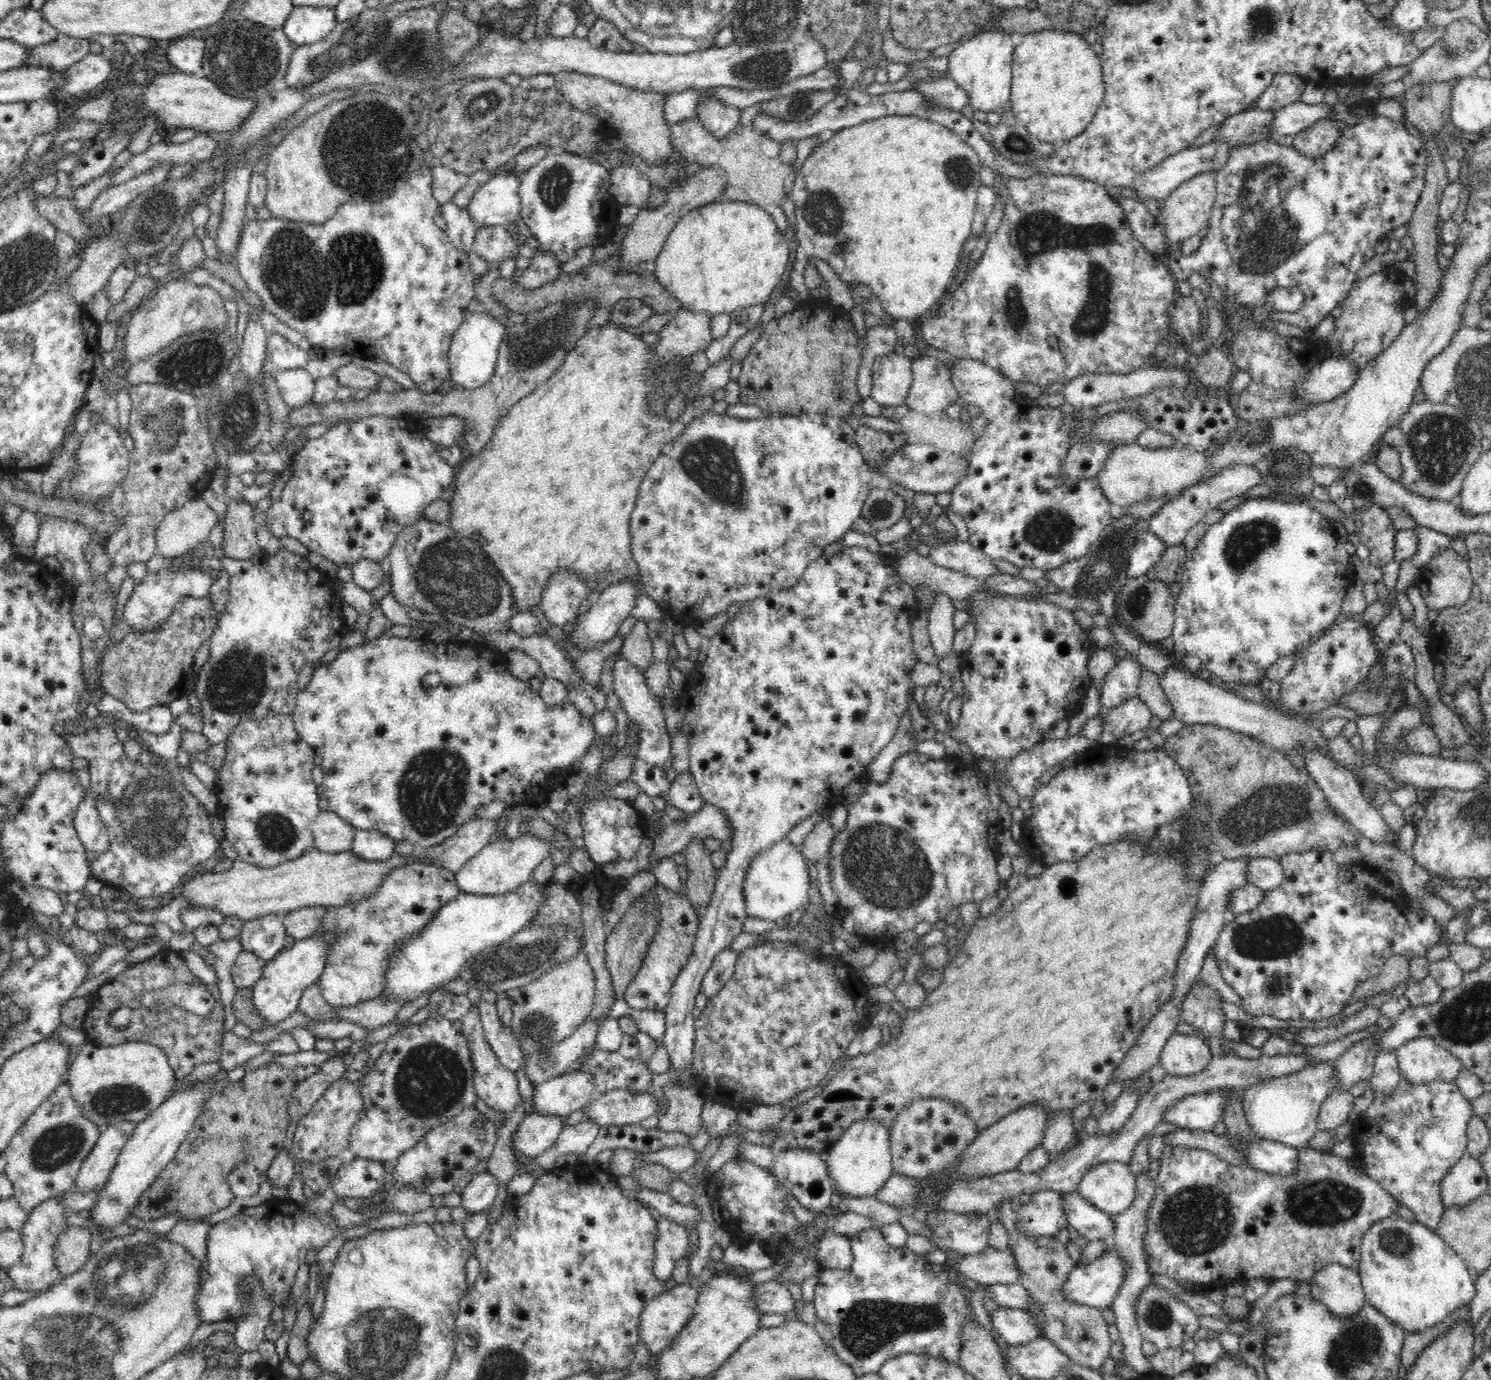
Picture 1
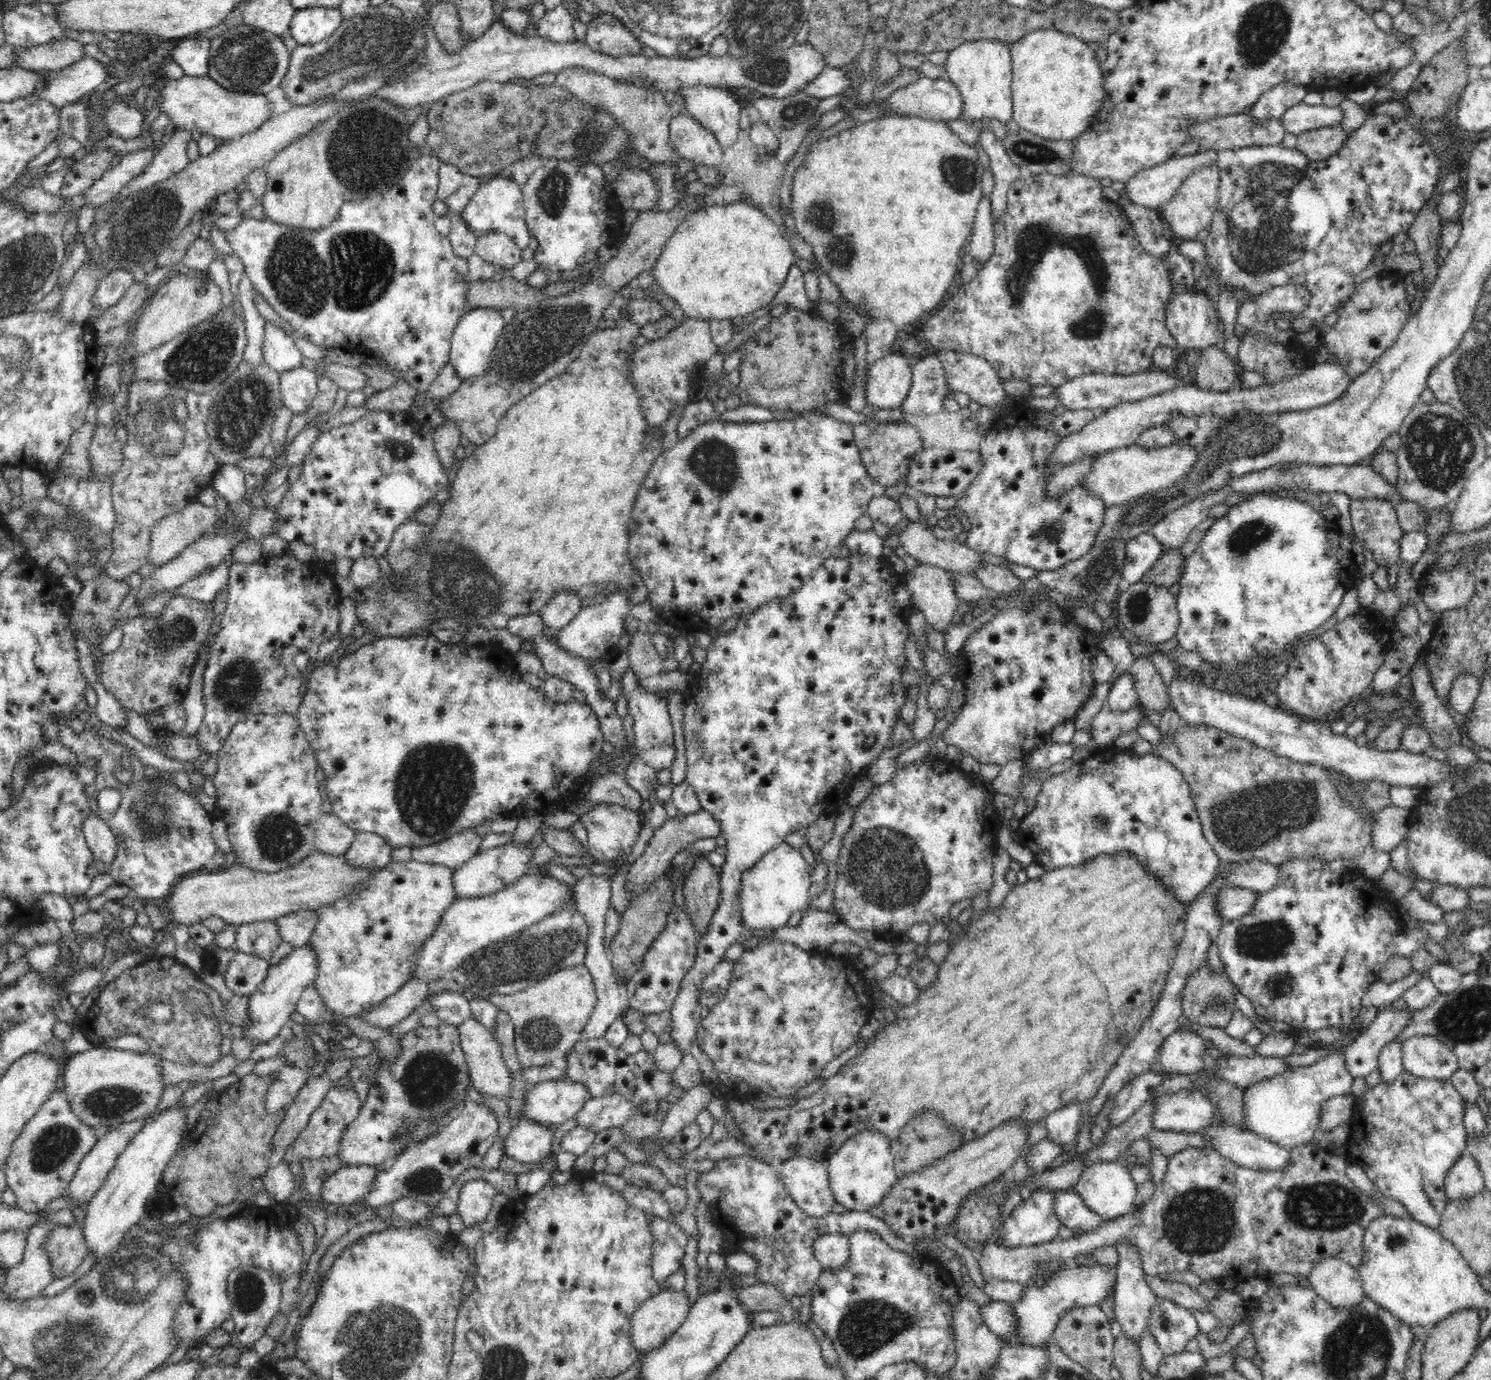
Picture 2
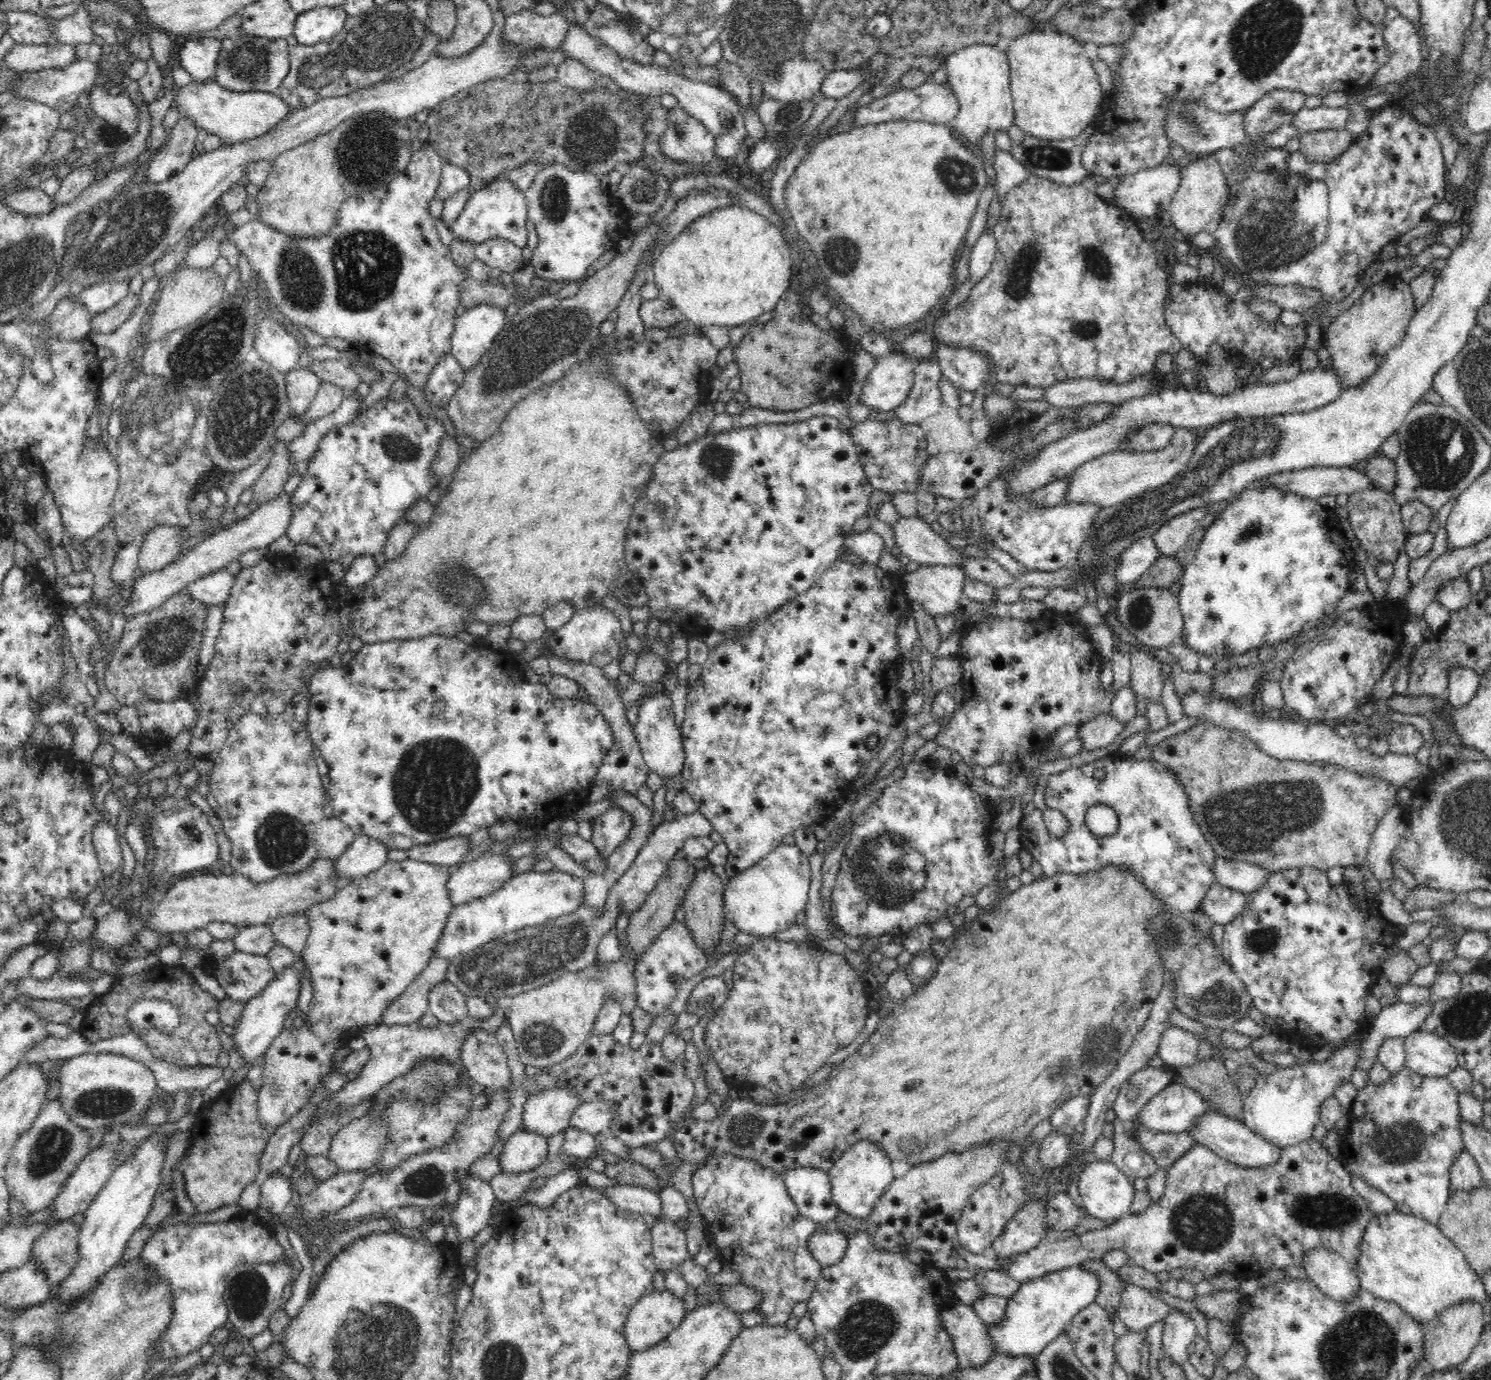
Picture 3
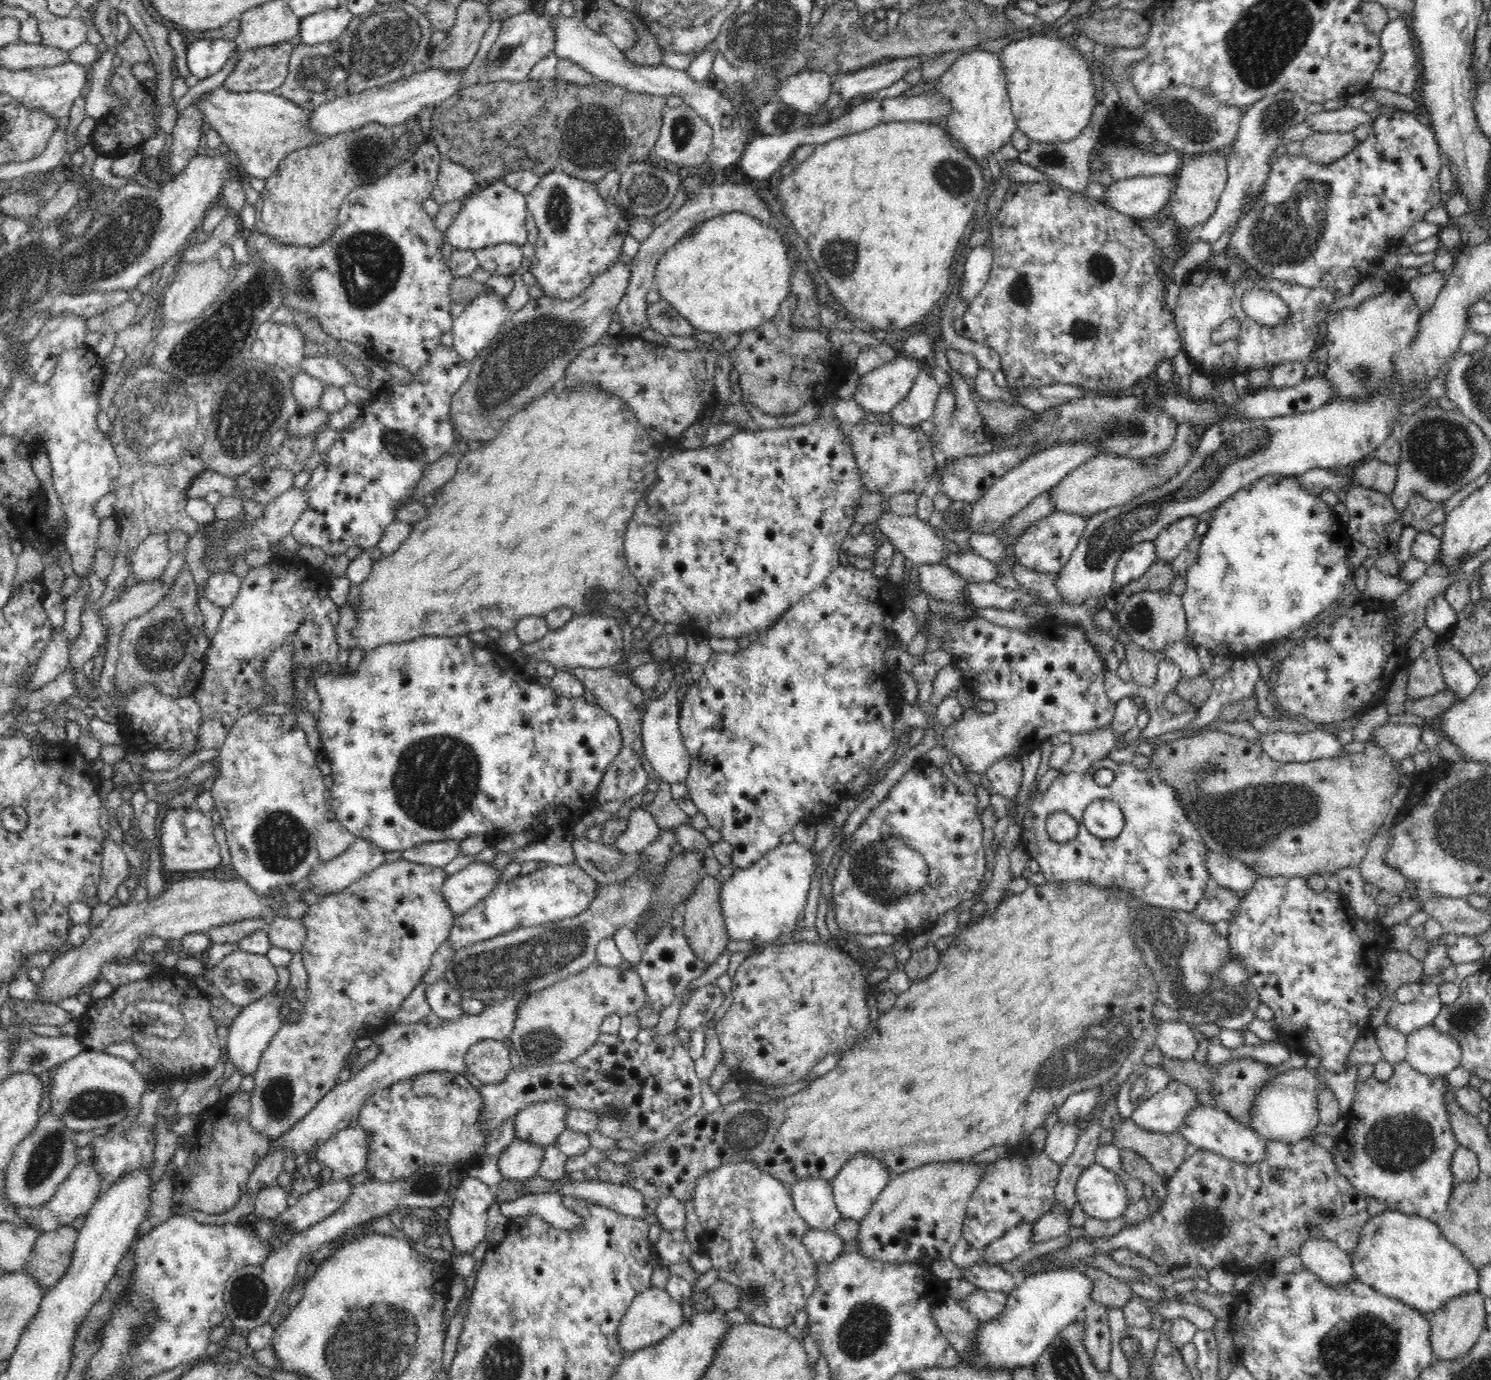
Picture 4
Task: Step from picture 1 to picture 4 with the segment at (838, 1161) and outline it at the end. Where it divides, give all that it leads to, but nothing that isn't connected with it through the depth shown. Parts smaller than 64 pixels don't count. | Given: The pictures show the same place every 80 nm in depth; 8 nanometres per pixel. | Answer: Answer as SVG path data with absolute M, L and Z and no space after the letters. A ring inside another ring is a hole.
M856 1153L848 1162L845 1162L830 1182L841 1216L854 1221L862 1221L870 1212L877 1196L880 1196L884 1187L889 1183L888 1174L884 1162L870 1153Z

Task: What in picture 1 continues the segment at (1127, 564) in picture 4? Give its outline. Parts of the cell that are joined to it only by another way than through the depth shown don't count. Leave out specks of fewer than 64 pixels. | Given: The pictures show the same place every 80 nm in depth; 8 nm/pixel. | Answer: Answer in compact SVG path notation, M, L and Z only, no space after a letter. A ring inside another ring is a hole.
M1150 530L1140 532L1130 550L1126 578L1136 578L1147 572L1162 558L1168 546Z

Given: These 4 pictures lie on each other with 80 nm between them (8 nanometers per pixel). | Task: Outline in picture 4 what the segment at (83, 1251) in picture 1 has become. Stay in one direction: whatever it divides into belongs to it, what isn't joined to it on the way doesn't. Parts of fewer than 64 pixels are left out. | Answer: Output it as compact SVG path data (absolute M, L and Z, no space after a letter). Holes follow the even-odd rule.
M64 1225L50 1232L43 1232L37 1238L24 1269L40 1283L42 1289L56 1286L66 1274L72 1262L78 1231L72 1225Z

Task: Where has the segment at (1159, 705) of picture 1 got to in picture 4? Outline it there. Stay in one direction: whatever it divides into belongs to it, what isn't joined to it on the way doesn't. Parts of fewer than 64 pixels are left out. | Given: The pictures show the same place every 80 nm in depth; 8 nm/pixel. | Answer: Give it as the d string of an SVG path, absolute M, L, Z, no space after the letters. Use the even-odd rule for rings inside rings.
M1131 641L1125 646L1125 659L1131 670L1133 681L1138 686L1154 686L1159 659L1150 651Z

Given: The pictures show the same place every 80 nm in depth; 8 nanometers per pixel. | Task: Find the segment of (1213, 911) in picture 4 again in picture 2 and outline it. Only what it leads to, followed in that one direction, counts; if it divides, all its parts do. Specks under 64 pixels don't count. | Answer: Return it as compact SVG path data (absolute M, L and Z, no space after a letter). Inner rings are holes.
M1224 888L1217 899L1218 915L1224 922L1239 919L1255 906L1258 894L1248 888Z

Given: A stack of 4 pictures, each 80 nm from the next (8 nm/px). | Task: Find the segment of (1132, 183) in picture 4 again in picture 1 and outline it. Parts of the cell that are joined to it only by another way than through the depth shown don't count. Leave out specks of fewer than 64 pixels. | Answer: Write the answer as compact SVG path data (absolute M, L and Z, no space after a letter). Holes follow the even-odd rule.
M1212 139L1207 144L1196 146L1196 148L1186 148L1164 159L1160 164L1148 170L1148 172L1140 174L1134 180L1132 188L1138 193L1138 200L1152 199L1152 201L1163 202L1175 188L1178 188L1180 184L1190 180L1193 176L1210 170L1220 170L1226 164L1226 160L1230 157L1232 150L1233 148L1228 143L1224 143L1224 141L1218 139Z

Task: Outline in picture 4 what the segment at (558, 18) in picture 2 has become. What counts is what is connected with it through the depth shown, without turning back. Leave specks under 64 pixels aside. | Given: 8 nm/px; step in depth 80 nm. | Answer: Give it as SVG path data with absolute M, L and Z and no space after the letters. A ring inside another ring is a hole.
M528 10L502 21L497 41L489 50L481 68L481 82L507 80L513 83L527 81L530 71L542 58L555 52L556 29L553 20L537 12Z

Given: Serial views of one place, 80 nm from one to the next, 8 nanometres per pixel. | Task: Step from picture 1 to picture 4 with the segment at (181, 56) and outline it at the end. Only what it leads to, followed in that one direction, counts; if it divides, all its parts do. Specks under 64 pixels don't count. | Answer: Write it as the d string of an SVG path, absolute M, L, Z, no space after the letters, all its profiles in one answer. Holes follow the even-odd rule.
M192 40L187 46L187 66L194 76L204 80L216 74L236 51L237 43L232 40Z

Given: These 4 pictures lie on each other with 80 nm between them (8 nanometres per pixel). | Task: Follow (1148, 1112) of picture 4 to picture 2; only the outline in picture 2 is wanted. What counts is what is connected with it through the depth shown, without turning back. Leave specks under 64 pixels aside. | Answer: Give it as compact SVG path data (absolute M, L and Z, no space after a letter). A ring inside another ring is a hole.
M1180 1090L1160 1098L1152 1123L1156 1130L1200 1133L1212 1124L1215 1108L1202 1090Z

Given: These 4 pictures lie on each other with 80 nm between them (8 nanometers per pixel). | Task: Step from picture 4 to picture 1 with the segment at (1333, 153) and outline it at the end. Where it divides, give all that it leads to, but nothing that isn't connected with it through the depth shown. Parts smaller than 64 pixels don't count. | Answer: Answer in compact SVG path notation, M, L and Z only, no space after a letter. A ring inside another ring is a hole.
M1335 118L1317 120L1293 136L1292 147L1304 157L1324 156L1336 146L1336 139L1341 135L1338 127Z

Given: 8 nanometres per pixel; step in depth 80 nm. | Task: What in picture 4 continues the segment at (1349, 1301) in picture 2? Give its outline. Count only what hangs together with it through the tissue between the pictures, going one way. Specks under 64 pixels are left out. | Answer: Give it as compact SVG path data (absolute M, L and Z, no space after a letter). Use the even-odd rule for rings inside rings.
M1312 1238L1302 1244L1299 1256L1303 1268L1313 1272L1330 1288L1340 1288L1355 1278L1351 1255L1331 1240Z

